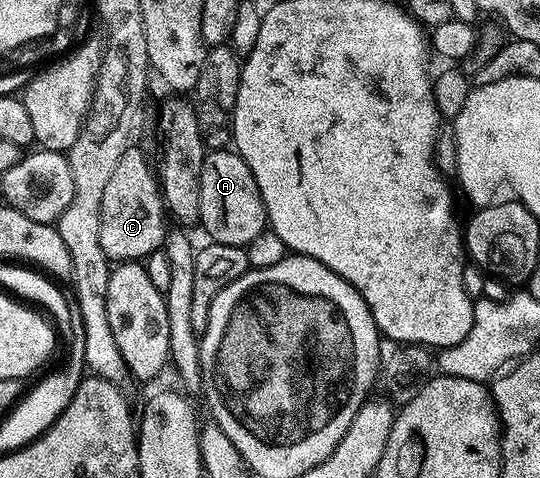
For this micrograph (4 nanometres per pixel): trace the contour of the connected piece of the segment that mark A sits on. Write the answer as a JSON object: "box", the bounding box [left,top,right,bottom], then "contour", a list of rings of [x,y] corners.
{"box":[199,151,268,247],"contour":[[[208,151],[201,166],[201,210],[199,224],[217,244],[244,247],[257,234],[268,227],[267,211],[261,198],[261,190],[249,170],[249,166],[239,157],[238,152]]]}

